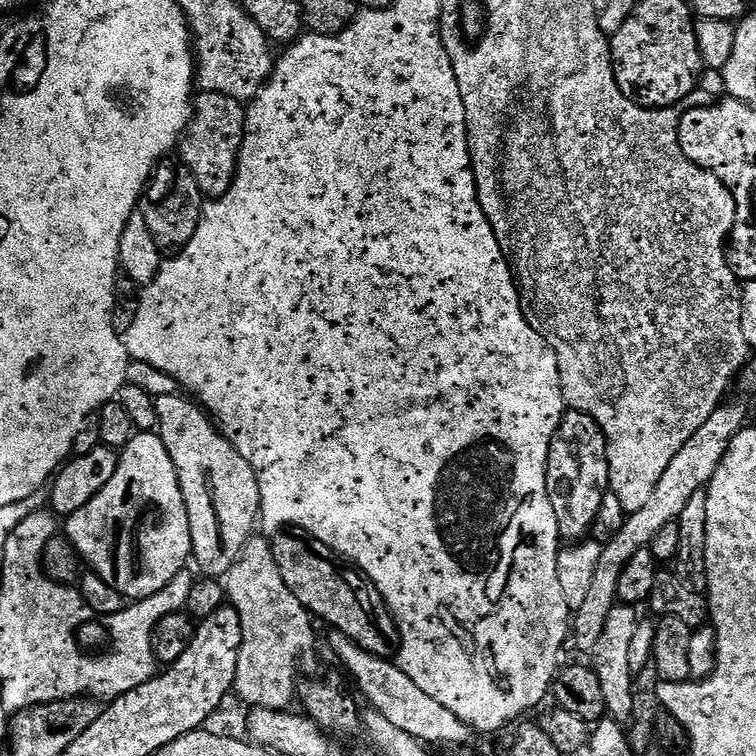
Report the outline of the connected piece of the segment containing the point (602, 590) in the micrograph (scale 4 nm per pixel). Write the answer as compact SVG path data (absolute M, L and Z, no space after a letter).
M725 402L716 408L714 414L710 414L710 418L706 418L706 422L694 433L694 438L690 438L690 442L686 442L686 446L682 446L682 450L678 450L678 455L670 461L670 467L662 473L654 495L646 501L646 506L631 513L625 519L622 530L618 530L618 534L614 534L611 540L603 545L602 558L598 558L598 567L595 569L594 578L591 579L587 597L583 605L574 611L570 620L571 639L573 641L576 639L577 646L584 651L584 654L590 654L594 650L602 630L606 627L606 617L618 603L616 598L618 578L626 562L630 562L630 558L634 558L638 550L651 546L659 530L679 520L682 509L690 503L690 498L694 498L694 494L707 489L730 442L748 423L748 408L744 404Z

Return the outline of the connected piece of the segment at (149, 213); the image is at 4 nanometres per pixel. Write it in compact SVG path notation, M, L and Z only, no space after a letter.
M179 162L168 163L156 165L140 198L138 210L142 218L146 218L146 230L150 230L150 235L154 237L154 242L158 242L161 250L179 250L187 246L190 238L194 238L194 230L198 230L206 198L200 193L198 182L194 182L188 168Z

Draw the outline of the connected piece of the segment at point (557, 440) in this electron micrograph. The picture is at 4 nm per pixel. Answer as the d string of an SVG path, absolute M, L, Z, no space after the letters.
M565 411L550 442L546 490L550 494L550 506L554 506L554 518L558 518L561 541L579 542L585 539L598 518L598 506L602 506L602 498L610 489L608 443L598 422L584 412Z

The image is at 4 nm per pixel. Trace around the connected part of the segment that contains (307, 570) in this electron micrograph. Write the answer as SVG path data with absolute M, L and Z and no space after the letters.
M281 530L270 541L283 581L317 621L325 620L329 629L346 634L362 646L362 650L375 656L392 658L399 653L400 631L392 611L384 605L379 590L359 568L326 546L326 542L318 542L318 538L309 532Z

